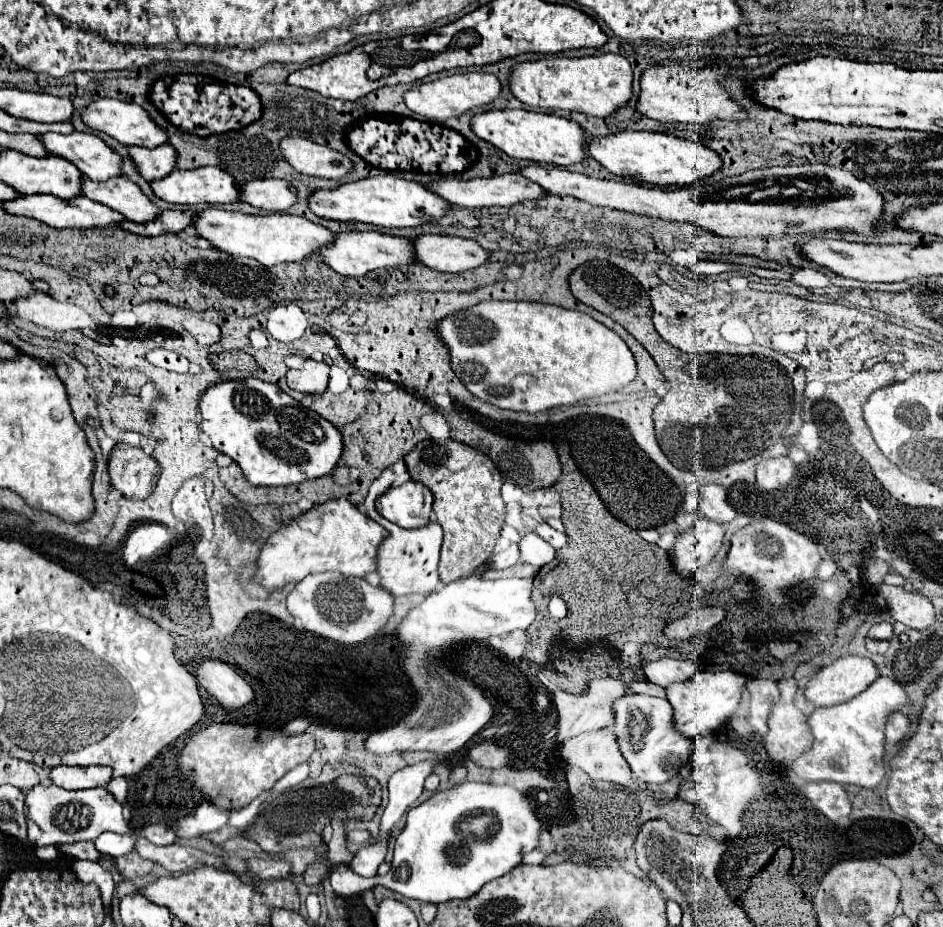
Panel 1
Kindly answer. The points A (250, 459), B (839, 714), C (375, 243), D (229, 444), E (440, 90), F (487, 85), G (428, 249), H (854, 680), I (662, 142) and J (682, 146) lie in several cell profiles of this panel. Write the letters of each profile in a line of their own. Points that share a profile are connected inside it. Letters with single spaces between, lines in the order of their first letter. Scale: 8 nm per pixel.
A D
B
C
E F
G
H
I J

